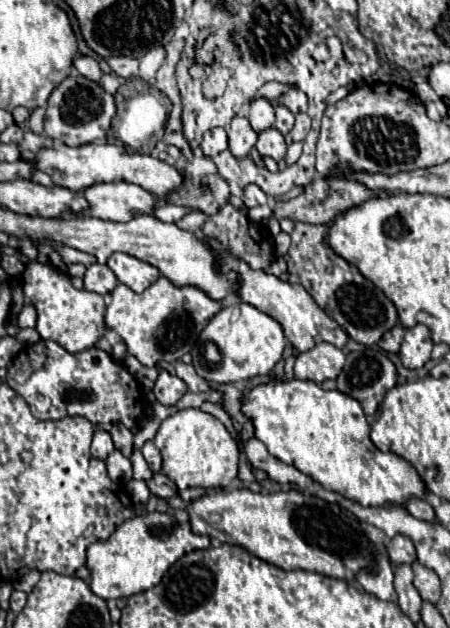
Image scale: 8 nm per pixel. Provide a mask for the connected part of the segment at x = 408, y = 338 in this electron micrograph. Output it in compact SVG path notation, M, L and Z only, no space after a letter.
M415 325L411 329L405 329L405 337L401 343L401 363L407 369L421 369L431 359L431 333L425 325Z

